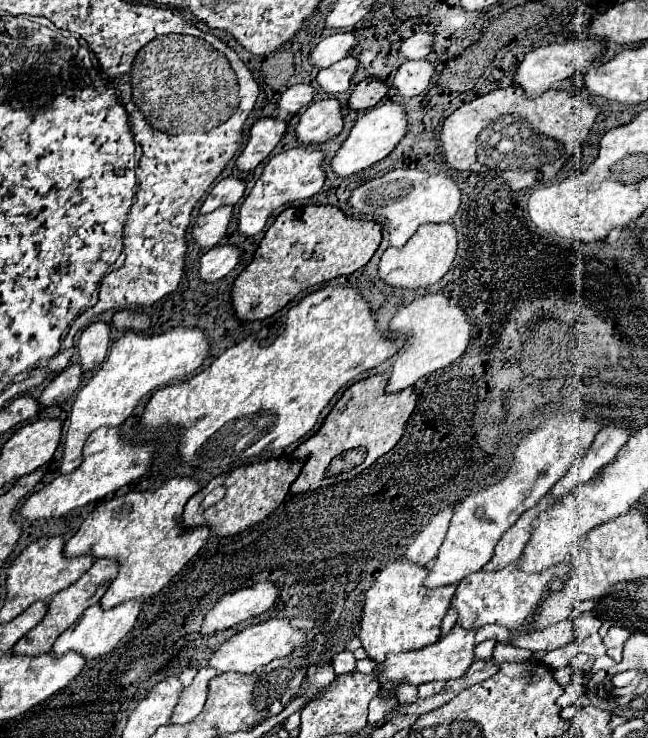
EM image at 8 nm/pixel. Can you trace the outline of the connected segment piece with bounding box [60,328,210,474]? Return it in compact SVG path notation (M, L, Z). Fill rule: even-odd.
M174 328L158 336L140 336L136 332L126 332L120 336L110 346L110 354L98 374L78 392L72 404L70 426L64 440L64 458L60 466L62 474L74 472L82 464L82 446L90 432L100 426L120 426L130 418L146 394L192 376L208 354L210 342L206 332L200 328Z

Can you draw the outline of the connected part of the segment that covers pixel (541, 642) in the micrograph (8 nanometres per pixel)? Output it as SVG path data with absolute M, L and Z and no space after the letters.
M564 620L562 624L558 622L554 626L548 626L540 632L532 632L532 634L512 632L511 645L516 648L530 650L530 652L536 652L536 650L550 652L550 650L566 646L572 638L574 638L574 624L570 620Z

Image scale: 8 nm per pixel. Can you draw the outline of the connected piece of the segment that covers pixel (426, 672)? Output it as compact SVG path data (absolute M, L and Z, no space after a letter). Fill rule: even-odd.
M454 626L434 646L426 646L426 650L390 654L390 658L386 658L384 674L394 682L408 682L412 686L420 686L424 682L434 682L434 680L462 678L462 674L466 674L466 670L474 662L474 646L476 646L474 636L476 630L464 630L462 626Z

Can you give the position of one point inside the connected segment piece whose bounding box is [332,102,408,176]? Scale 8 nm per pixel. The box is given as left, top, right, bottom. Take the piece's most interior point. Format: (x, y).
(376, 134)

